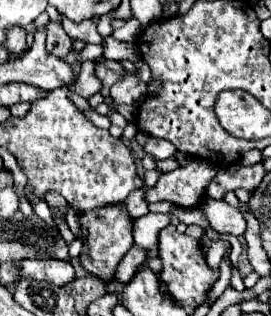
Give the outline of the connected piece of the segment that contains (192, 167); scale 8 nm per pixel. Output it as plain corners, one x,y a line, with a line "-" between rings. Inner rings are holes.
190,159
184,167
172,173
164,173
152,189
146,189
146,203
170,201
182,209
200,207
206,199
206,187
214,179
216,167
210,161

